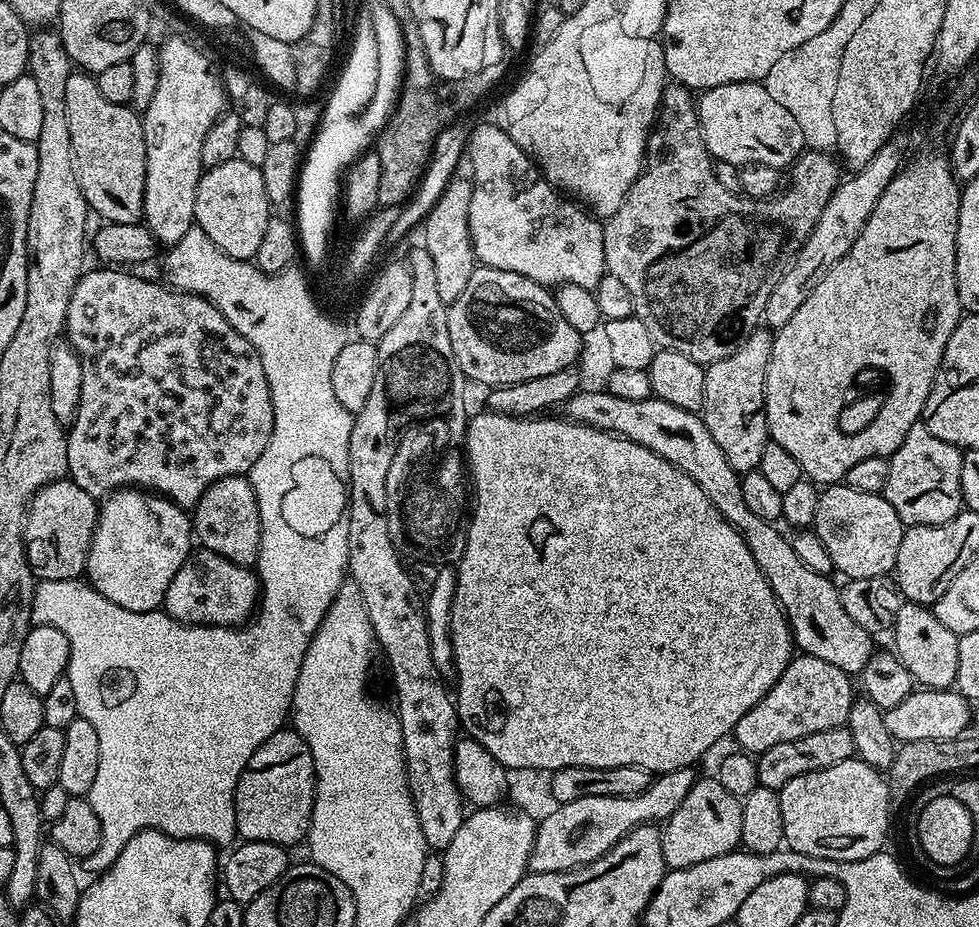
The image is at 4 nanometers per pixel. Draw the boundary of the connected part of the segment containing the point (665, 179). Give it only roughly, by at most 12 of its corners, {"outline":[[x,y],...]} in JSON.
{"outline":[[669,83],[603,221],[607,275],[660,348],[705,366],[700,312],[781,275],[841,182],[805,150],[779,194],[718,182]]}

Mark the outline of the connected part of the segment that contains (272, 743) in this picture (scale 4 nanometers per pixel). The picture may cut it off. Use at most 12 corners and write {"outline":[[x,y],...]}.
{"outline":[[291,727],[270,734],[236,787],[241,841],[308,835],[316,771]]}

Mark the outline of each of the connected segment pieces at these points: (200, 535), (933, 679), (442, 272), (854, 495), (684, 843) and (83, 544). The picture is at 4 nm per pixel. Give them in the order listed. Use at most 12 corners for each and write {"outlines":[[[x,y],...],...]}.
{"outlines":[[[247,475],[191,509],[203,551],[255,565],[260,515]],[[901,603],[896,657],[920,688],[951,689],[956,633],[931,607]],[[453,178],[422,221],[438,298],[450,305],[478,266],[471,179]],[[820,492],[814,531],[848,580],[889,575],[905,527],[881,493]],[[697,779],[663,821],[669,869],[741,847],[742,800]],[[70,478],[32,495],[24,549],[32,575],[79,580],[97,497]]]}

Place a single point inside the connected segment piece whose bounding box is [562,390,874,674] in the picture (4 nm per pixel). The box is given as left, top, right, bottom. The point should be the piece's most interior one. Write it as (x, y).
(821, 628)

